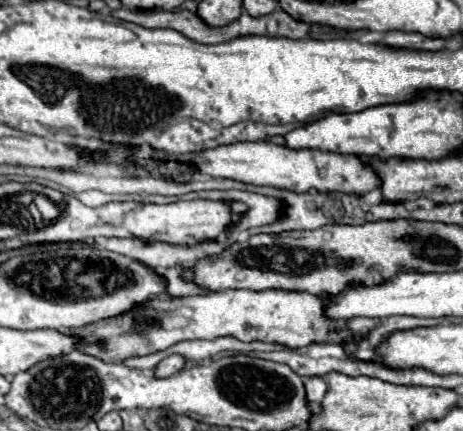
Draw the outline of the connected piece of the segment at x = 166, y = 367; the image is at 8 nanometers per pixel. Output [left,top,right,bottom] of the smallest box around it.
[153,354,185,376]

